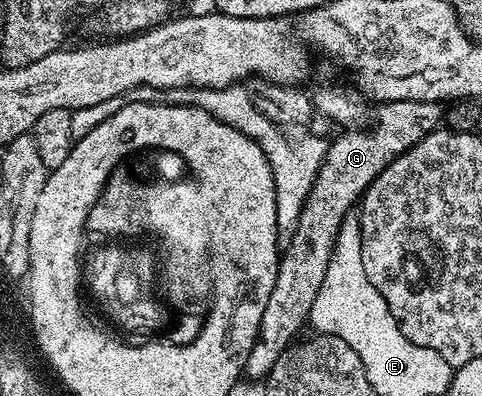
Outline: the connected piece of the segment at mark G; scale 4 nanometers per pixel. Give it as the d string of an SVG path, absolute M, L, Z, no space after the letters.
M406 99L383 102L377 109L380 110L377 113L375 110L374 120L367 127L341 132L344 134L329 144L328 154L324 156L322 167L304 201L298 227L290 243L283 246L278 275L274 279L274 291L270 291L270 299L266 299L266 311L262 311L256 342L248 362L244 364L247 376L267 378L274 363L278 363L282 351L286 351L301 336L300 328L309 324L308 316L314 307L318 287L322 287L322 279L326 276L326 267L330 263L332 248L342 223L357 208L364 192L372 186L372 180L394 158L412 149L428 133L436 132L444 120L445 106L439 101Z

